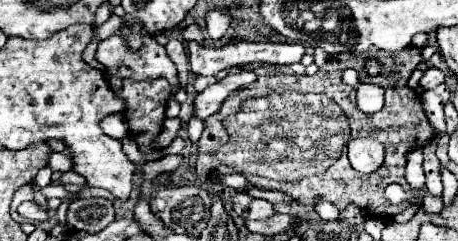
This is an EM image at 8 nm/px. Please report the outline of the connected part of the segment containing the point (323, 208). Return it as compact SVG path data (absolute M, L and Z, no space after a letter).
M317 201L315 203L315 211L319 213L319 217L321 219L325 219L325 221L335 221L335 219L339 219L339 209L335 209L331 203L327 203L327 201Z

